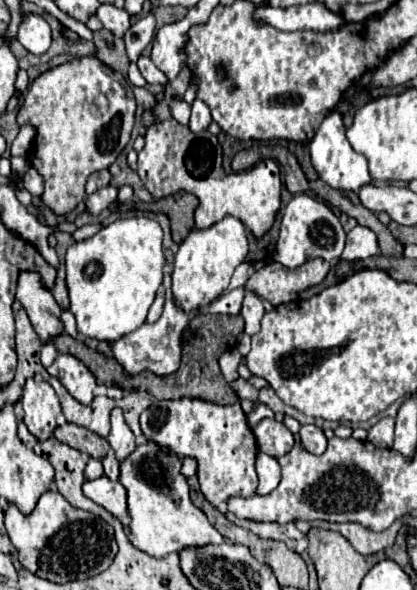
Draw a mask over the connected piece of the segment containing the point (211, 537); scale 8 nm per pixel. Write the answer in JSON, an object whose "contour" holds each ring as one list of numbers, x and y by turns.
{"contour":[[154,442,140,444,120,464,120,482,128,490,130,524,126,524,126,530,132,544,154,558,166,558,170,552,180,552,192,546,198,548,224,542,224,536,208,522,206,514,190,502,190,488,180,474,180,466,182,462,178,456,164,452]]}

